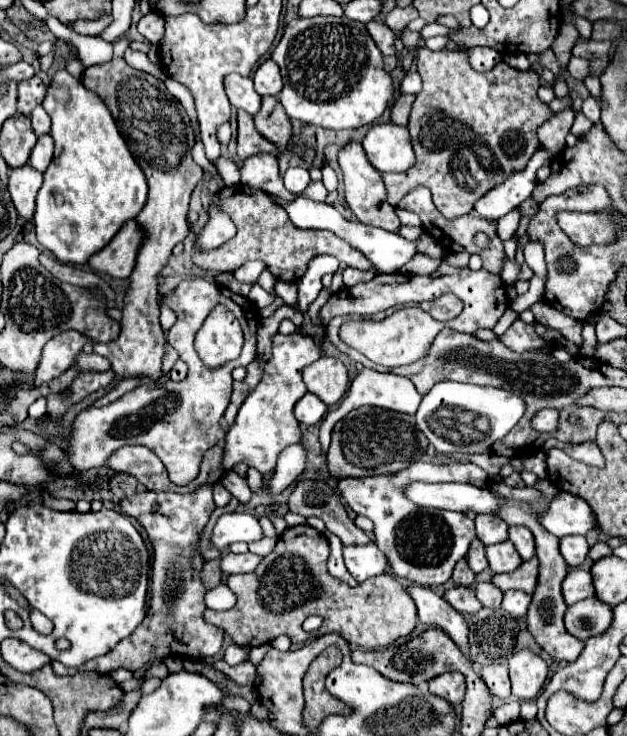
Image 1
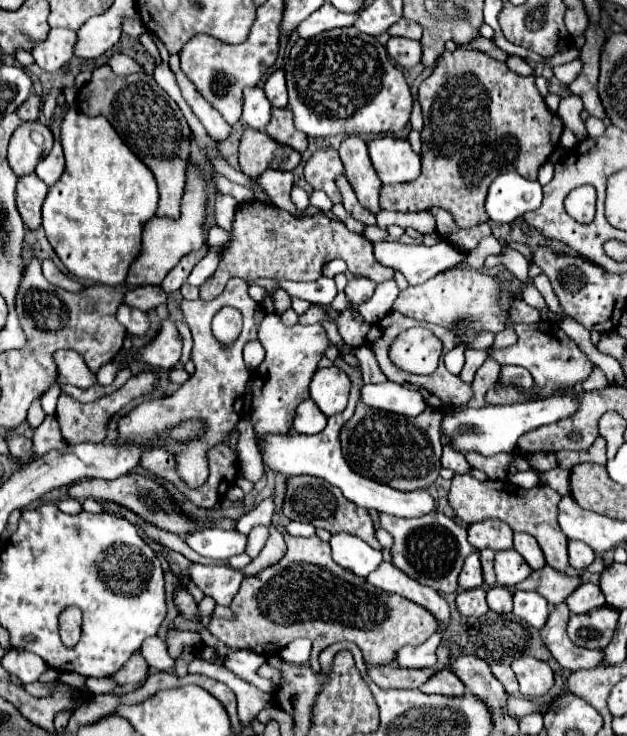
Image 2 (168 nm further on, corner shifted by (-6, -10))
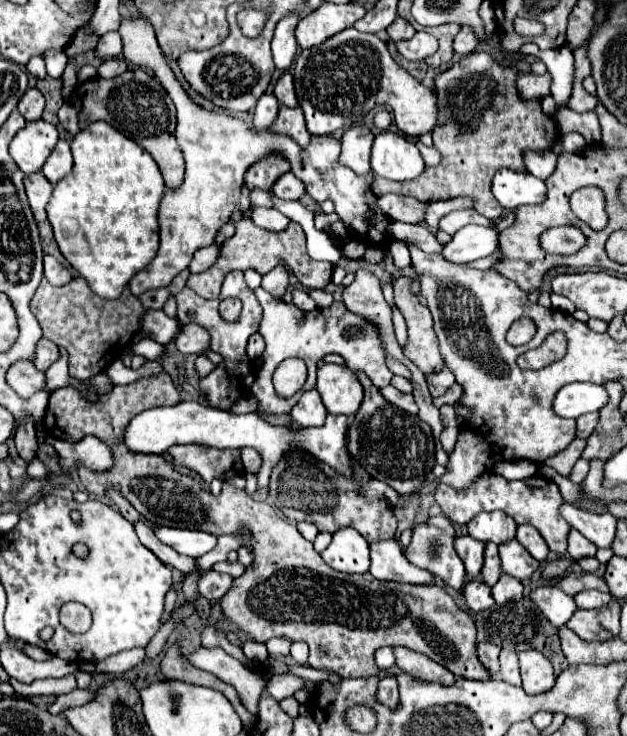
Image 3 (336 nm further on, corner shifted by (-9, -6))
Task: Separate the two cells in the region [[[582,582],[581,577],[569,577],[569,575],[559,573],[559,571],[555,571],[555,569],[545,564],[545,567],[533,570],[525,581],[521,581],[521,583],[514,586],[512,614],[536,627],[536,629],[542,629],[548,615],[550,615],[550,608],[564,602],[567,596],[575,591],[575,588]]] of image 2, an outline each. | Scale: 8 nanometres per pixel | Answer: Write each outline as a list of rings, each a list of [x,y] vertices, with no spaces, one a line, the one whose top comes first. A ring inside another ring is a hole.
[[[545,564],[542,569],[533,570],[531,575],[525,581],[515,585],[513,590],[539,592],[539,595],[544,597],[552,607],[564,602],[582,582],[581,577],[569,577]]]
[[[513,590],[512,614],[536,629],[542,629],[545,625],[550,608],[550,604],[539,592]]]

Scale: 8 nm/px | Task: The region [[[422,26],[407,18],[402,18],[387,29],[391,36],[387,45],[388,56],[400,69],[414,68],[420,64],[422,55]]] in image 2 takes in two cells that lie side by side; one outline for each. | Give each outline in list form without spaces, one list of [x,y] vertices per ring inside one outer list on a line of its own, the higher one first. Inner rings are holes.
[[[402,18],[394,23],[387,29],[387,33],[390,36],[402,37],[406,39],[412,39],[414,41],[420,41],[422,39],[422,26],[417,22],[407,18]]]
[[[391,36],[384,46],[388,56],[400,69],[414,68],[420,64],[422,44],[420,41]]]

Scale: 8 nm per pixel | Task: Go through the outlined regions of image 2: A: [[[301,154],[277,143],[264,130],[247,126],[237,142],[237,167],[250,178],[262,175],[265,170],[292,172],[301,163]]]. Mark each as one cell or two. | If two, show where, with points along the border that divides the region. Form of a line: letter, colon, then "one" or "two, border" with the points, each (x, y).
A: one

